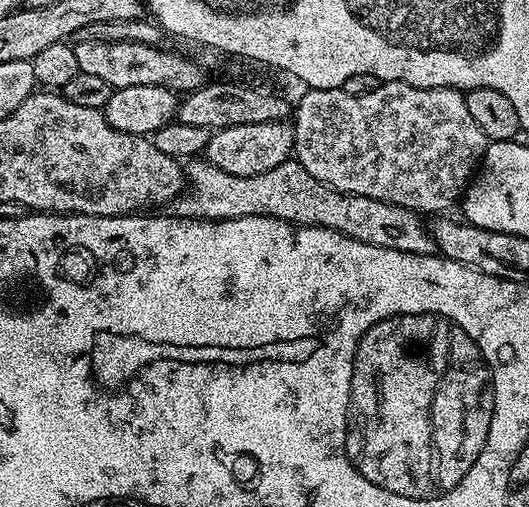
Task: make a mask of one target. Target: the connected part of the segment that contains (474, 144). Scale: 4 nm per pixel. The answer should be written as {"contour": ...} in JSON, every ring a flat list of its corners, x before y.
{"contour":[[385,81,378,85,373,91,369,91,369,95,349,95,343,89,307,89,304,92,304,97,300,99,299,105,294,106,293,109,293,124,295,127,295,152,293,154,294,160,299,162,301,167,305,167,305,171,309,171,309,175,313,175,313,179,321,179,321,183,325,183,329,187,333,187,337,191,342,193,352,193,353,195,365,195,369,199,381,199,385,203,393,203,394,205,400,205,406,209,413,209,420,215,428,215,427,213,439,213,435,215,443,215,447,208,451,204,458,202,462,198,470,180,475,176,483,159,483,152,486,151,489,144,485,131,481,131,481,127,477,127,476,121,469,115,469,107,465,107,465,96,460,90,457,89,422,89,421,87,413,87,412,85,406,85,400,81]]}

